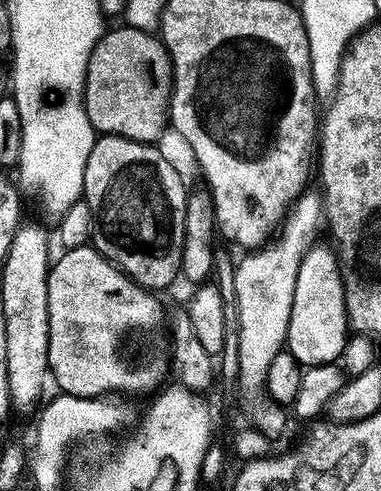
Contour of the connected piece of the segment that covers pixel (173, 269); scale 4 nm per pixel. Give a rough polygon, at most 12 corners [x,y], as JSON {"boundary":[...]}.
{"boundary":[[100,135],[91,246],[139,287],[180,275],[190,194],[159,146]]}

